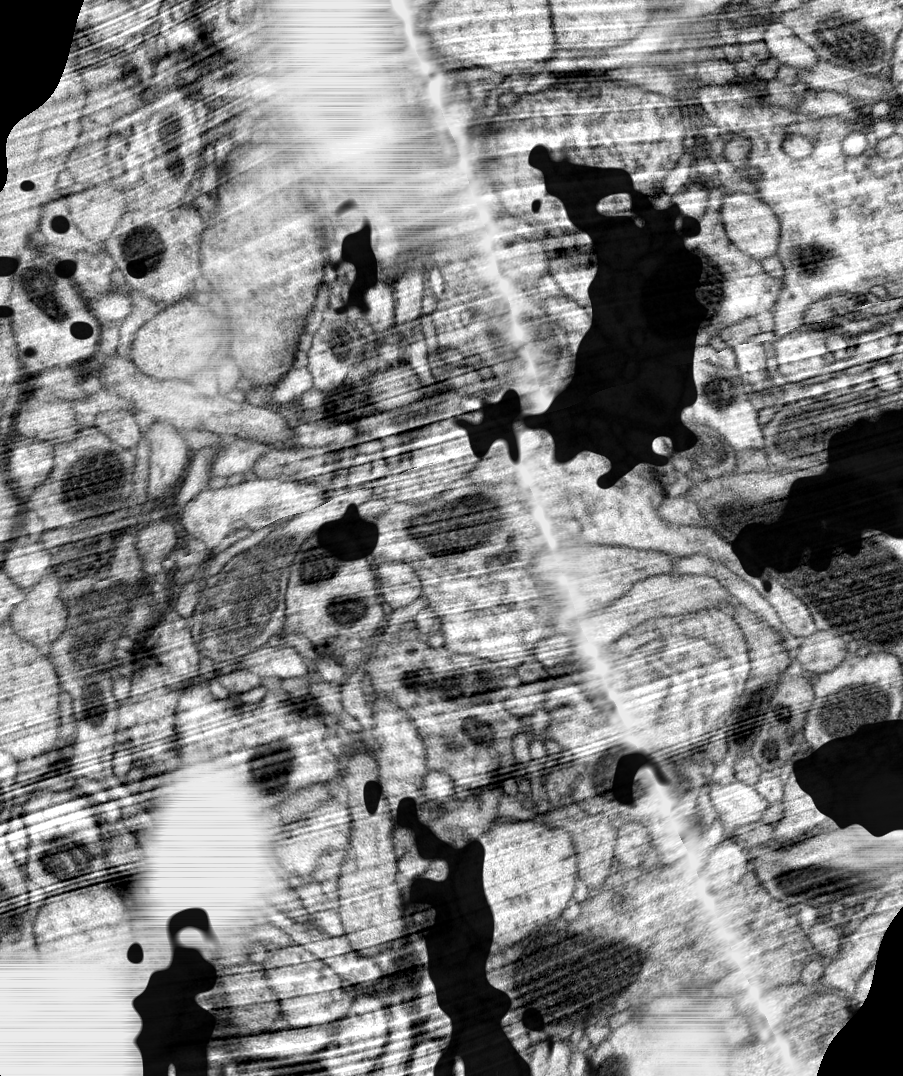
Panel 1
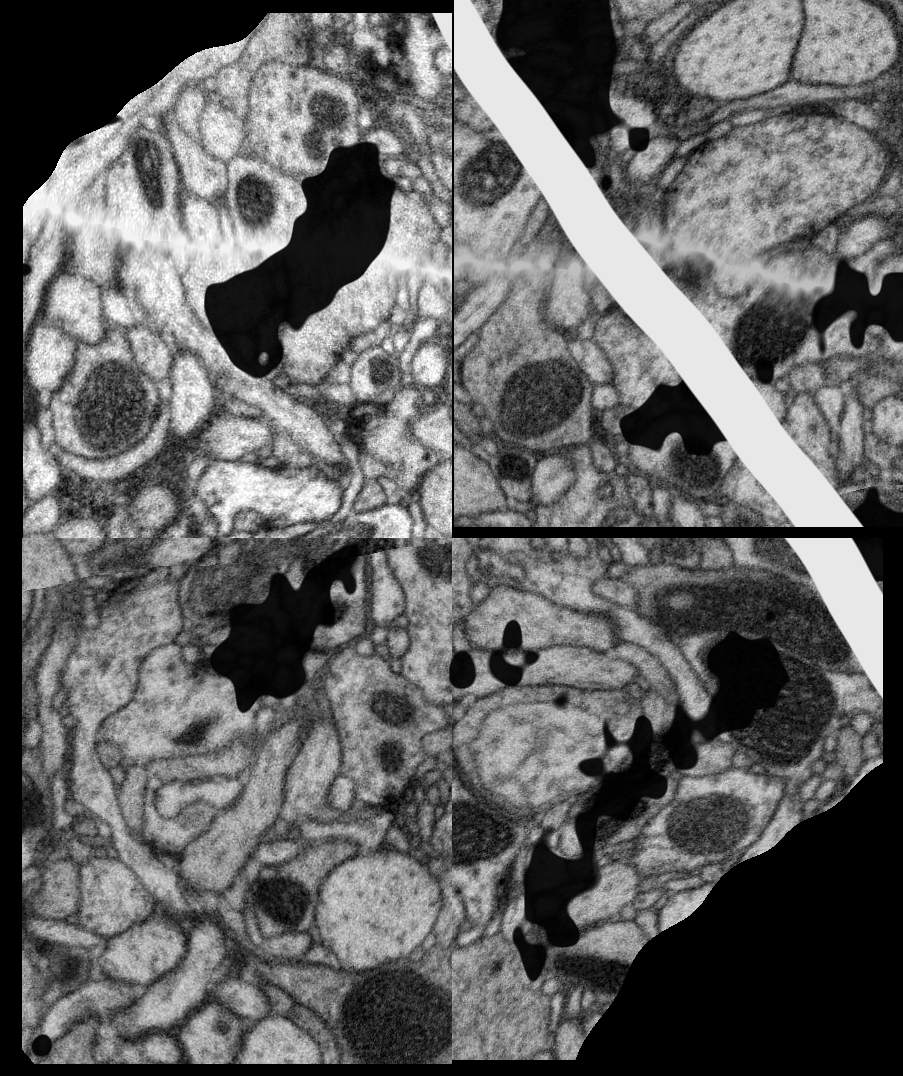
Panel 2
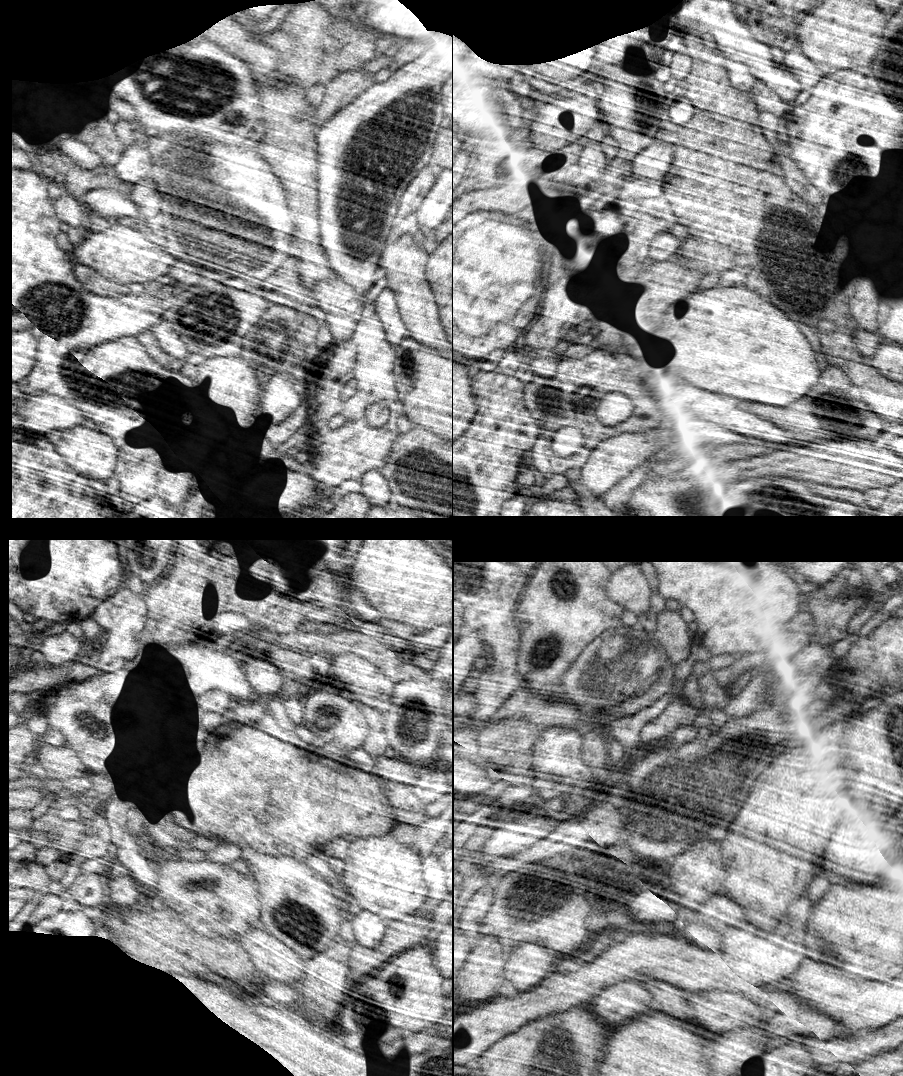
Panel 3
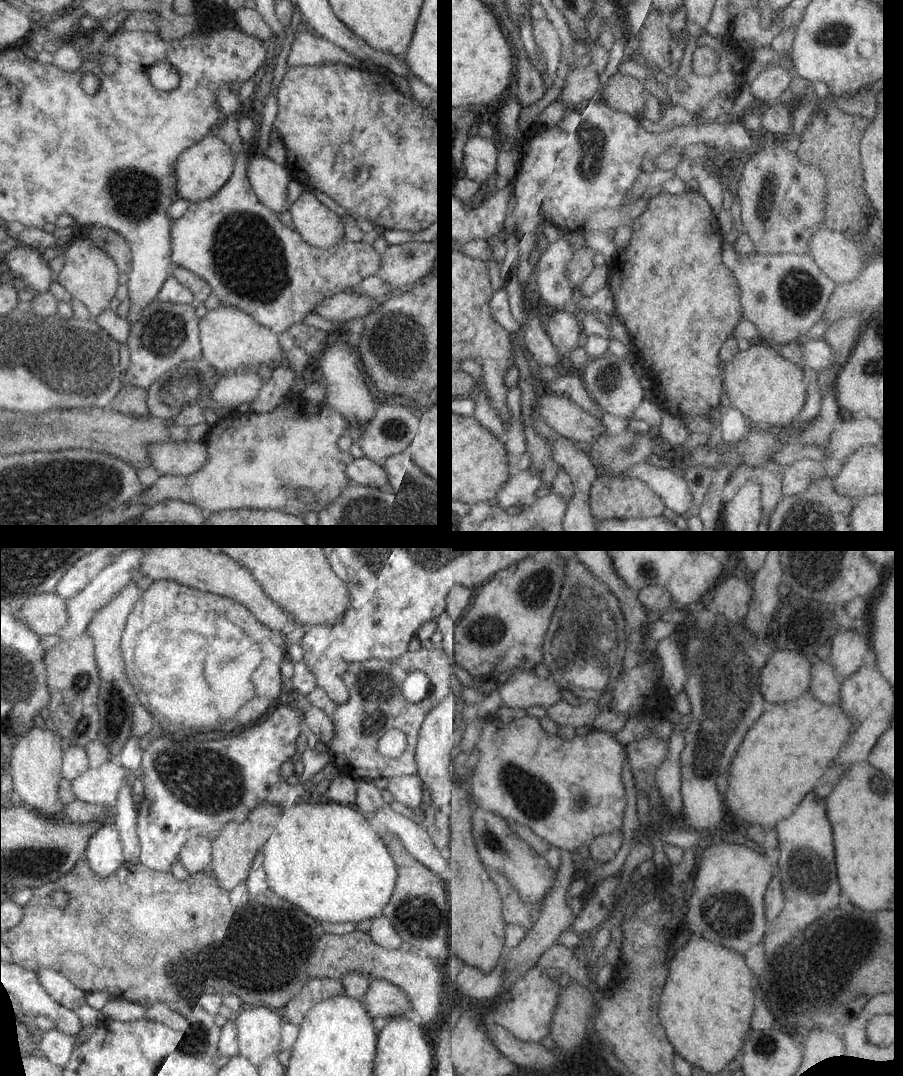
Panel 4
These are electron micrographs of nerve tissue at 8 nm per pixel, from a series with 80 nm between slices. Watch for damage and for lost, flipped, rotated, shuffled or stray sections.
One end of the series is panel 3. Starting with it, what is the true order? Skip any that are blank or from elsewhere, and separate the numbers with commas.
3, 4, 1, 2

